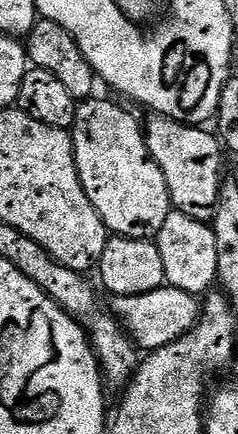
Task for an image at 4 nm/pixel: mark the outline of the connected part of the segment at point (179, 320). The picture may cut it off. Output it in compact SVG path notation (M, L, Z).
M170 287L149 291L145 295L112 296L110 300L111 312L126 329L131 340L143 351L160 349L181 339L194 325L198 325L201 316L201 301L198 296Z

